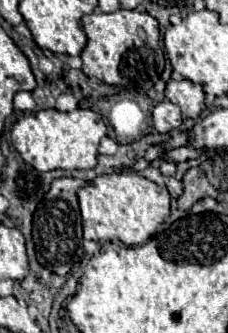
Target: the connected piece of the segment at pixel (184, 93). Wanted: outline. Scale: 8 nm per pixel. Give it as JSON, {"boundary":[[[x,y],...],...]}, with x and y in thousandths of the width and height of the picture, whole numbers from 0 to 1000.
{"boundary":[[[746,234],[728,252],[728,294],[798,324],[798,348],[868,360],[895,330],[895,270],[833,240]]]}

